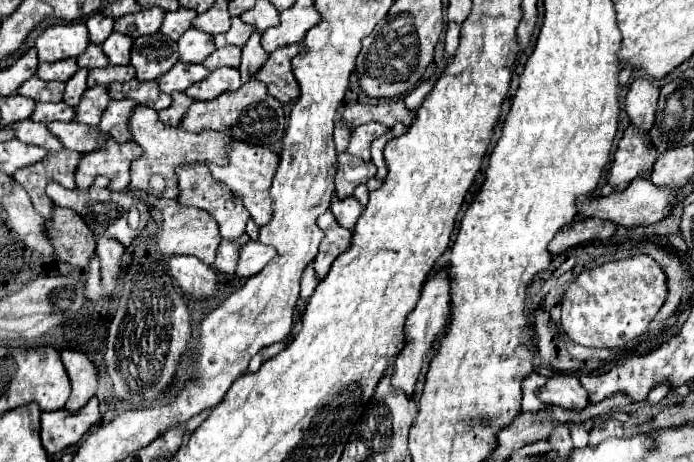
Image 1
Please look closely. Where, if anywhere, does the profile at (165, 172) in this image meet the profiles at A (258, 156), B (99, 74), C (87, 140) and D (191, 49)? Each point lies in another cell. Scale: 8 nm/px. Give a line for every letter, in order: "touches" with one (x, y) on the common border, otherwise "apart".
A: touches (227, 157)
B: apart
C: apart
D: apart

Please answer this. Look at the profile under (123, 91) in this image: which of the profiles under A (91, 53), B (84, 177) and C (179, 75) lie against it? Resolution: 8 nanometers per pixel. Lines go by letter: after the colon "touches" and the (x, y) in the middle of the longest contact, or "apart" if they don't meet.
A: apart
B: apart
C: touches (161, 89)

